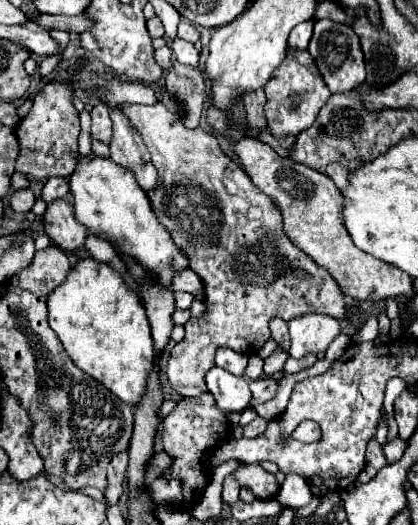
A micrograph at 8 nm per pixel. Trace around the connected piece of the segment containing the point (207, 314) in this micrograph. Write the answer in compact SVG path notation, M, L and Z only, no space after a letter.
M162 103L154 107L130 105L126 117L142 135L150 149L152 163L158 169L158 189L148 191L150 205L160 225L170 233L174 245L188 257L190 269L200 277L204 285L206 311L198 319L190 319L184 329L186 337L178 343L168 359L168 381L180 397L198 397L206 393L204 375L214 367L214 355L218 347L228 347L236 353L254 355L270 339L270 317L292 319L306 313L324 313L334 319L348 319L348 305L336 281L322 267L314 265L310 257L290 243L282 231L282 215L270 197L266 197L252 181L242 173L240 165L226 157L218 145L218 139L202 127L186 129L184 123L168 111Z

